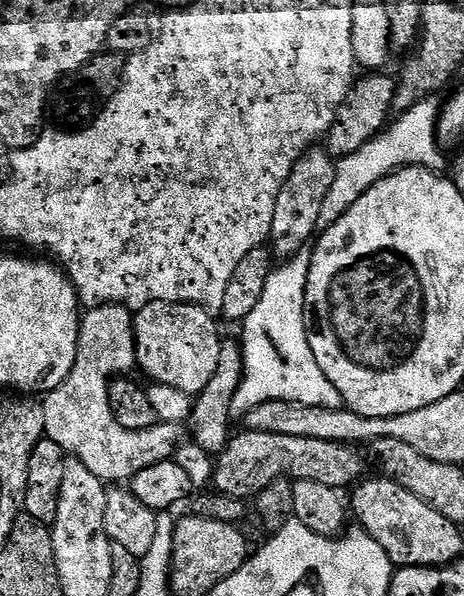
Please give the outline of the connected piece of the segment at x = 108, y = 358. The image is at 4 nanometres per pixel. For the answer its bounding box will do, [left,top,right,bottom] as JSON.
[44,304,182,482]

